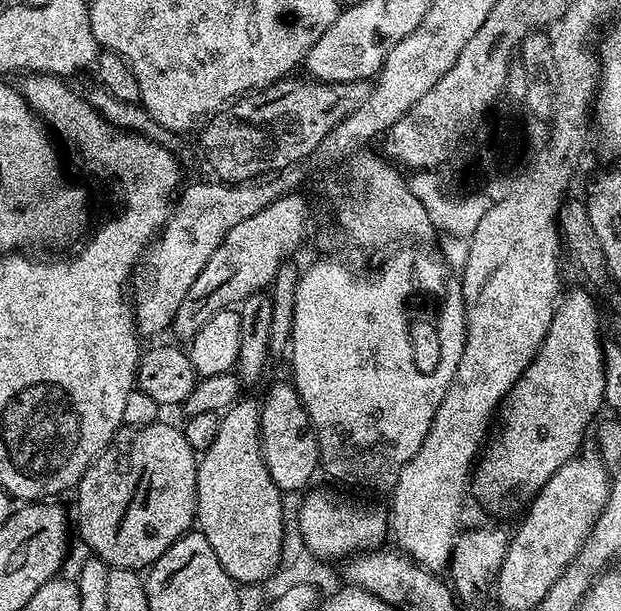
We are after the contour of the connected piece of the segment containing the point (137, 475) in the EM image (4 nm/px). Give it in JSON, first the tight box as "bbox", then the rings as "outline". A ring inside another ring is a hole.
{"bbox":[76,422,199,570],"outline":[[[157,422],[143,428],[121,427],[118,433],[108,442],[108,446],[101,452],[96,459],[88,466],[88,470],[80,478],[76,489],[78,495],[78,528],[76,524],[76,532],[82,535],[82,540],[91,548],[93,555],[97,559],[102,560],[105,564],[109,564],[111,568],[132,568],[135,570],[149,569],[150,565],[155,564],[164,554],[164,550],[168,550],[168,546],[172,546],[177,540],[185,536],[191,531],[196,524],[196,513],[198,510],[198,491],[196,490],[196,478],[198,477],[198,461],[199,457],[192,450],[192,446],[188,446],[188,438],[184,438],[181,427],[173,428],[170,424]]]}

